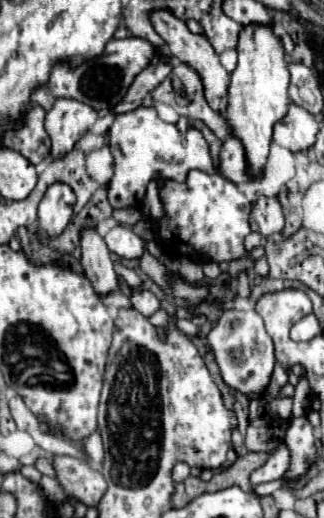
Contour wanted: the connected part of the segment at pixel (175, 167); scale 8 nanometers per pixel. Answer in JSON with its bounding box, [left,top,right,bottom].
[107,107,215,209]

